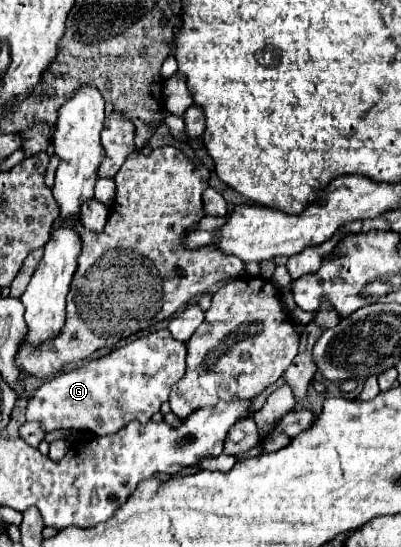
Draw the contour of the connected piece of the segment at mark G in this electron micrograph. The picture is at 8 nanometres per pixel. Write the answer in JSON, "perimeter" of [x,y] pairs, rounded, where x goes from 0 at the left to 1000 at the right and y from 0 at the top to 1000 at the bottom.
{"perimeter":[[[399,601],[364,616],[349,616],[239,660],[219,660],[195,675],[150,682],[100,704],[65,737],[65,766],[100,773],[105,788],[135,784],[214,784],[234,795],[274,795],[289,792],[304,777],[324,770],[369,773],[384,755],[399,751],[399,740],[419,733],[429,704],[454,693],[464,678],[464,627],[439,623],[419,601]]]}

